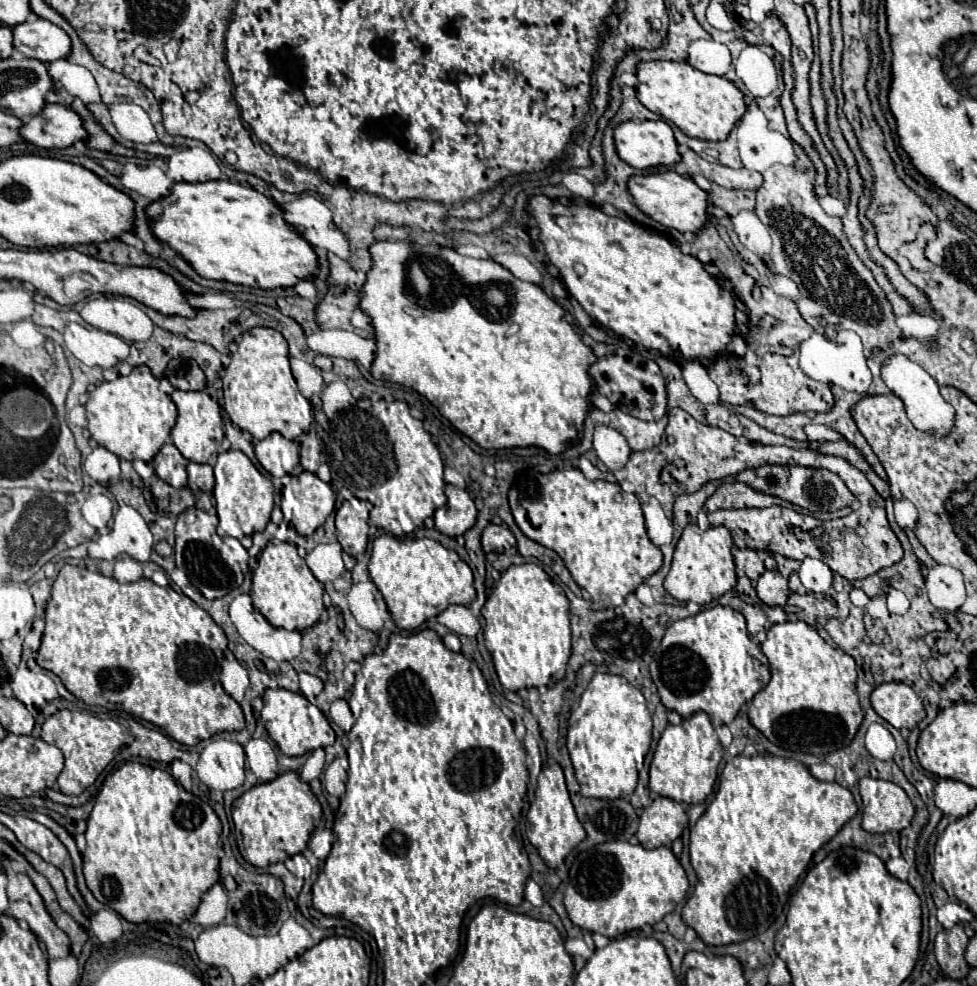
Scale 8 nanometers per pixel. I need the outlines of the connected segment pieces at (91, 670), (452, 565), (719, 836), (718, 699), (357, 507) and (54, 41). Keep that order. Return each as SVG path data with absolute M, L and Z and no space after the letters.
M63 565L45 611L45 631L37 651L37 663L53 671L77 699L89 701L99 695L121 711L161 727L177 743L197 745L215 733L241 731L245 727L239 703L219 683L225 649L225 631L187 595L171 587L159 587L149 579L121 585L113 577L91 573L87 567Z
M381 535L373 543L373 553L369 561L369 577L381 591L387 609L395 621L395 625L403 631L413 631L421 623L425 623L431 617L437 617L443 613L449 605L469 605L475 599L475 587L473 587L473 573L469 565L451 549L445 549L435 539L399 539L393 535Z
M737 755L729 759L719 777L715 799L691 829L691 865L699 881L681 913L685 925L693 927L703 943L711 947L741 943L765 933L783 913L793 885L809 867L813 855L831 841L855 813L857 805L851 791L839 783L817 781L799 761L775 755Z
M717 605L667 627L651 661L651 679L669 711L677 711L683 719L705 711L713 725L729 725L741 705L769 683L771 671L767 657L749 637L745 617L731 607Z
M349 497L337 511L337 539L345 553L357 557L365 553L369 538L369 511L373 505L367 500Z
M27 21L13 27L13 47L25 57L51 63L69 57L71 37L51 21Z

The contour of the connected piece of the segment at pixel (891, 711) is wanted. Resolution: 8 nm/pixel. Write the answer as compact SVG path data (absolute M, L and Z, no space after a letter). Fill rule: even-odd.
M883 683L871 693L871 705L879 717L895 729L913 729L925 719L919 695L905 683Z

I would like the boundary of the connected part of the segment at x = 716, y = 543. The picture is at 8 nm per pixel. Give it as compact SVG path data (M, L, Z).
M687 525L677 541L671 569L665 577L665 591L679 601L695 601L699 605L711 603L731 591L737 583L733 561L733 535L725 527L709 527L701 531L697 525Z

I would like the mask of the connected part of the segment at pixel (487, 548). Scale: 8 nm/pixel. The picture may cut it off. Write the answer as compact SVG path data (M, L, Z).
M491 523L485 527L481 543L483 543L485 553L505 553L507 549L515 545L515 537L507 527Z

